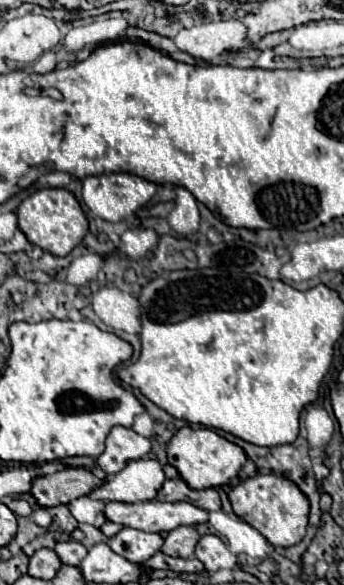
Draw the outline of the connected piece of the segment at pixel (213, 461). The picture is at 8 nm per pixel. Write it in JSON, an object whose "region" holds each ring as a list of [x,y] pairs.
{"region":[[[183,427],[179,429],[171,441],[167,443],[167,461],[173,465],[181,479],[191,487],[191,489],[209,489],[209,487],[219,487],[229,483],[231,479],[237,477],[239,469],[245,463],[245,453],[241,447],[235,443],[229,443],[221,435],[217,435],[211,429],[191,429]]]}

